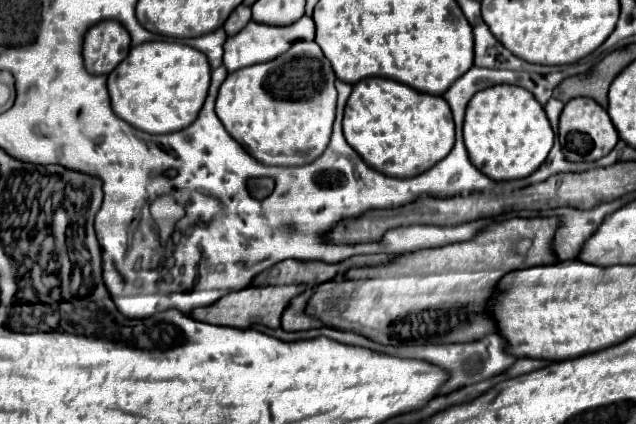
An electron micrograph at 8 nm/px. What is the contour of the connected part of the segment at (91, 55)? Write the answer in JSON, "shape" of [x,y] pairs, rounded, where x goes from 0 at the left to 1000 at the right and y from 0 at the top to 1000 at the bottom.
{"shape":[[[182,47],[148,57],[132,90],[132,151],[142,175],[173,175],[204,123],[204,80]]]}

